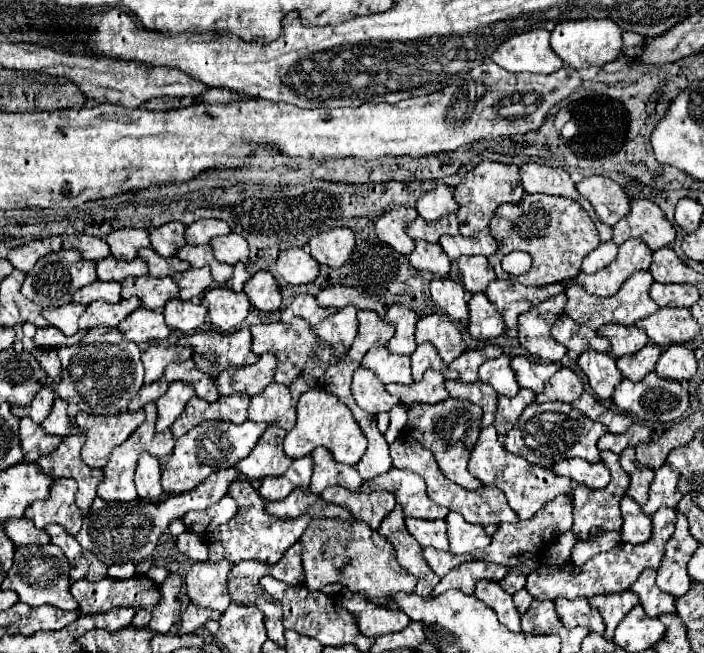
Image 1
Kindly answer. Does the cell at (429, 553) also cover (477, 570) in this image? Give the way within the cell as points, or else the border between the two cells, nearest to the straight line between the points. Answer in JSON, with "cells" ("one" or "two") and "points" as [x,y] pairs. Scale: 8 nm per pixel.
{"cells":"two","points":[[441,578],[444,577],[444,575],[447,575],[452,569],[454,569],[454,567],[457,567],[458,565],[465,563],[466,561],[481,560]]}

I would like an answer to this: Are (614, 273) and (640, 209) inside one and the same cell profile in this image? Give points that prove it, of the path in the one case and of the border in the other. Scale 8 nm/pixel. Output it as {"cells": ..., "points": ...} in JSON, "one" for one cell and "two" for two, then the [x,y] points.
{"cells":"two","points":[[619,246],[628,239],[638,238],[642,241],[645,241],[648,244],[648,247],[653,252]]}

